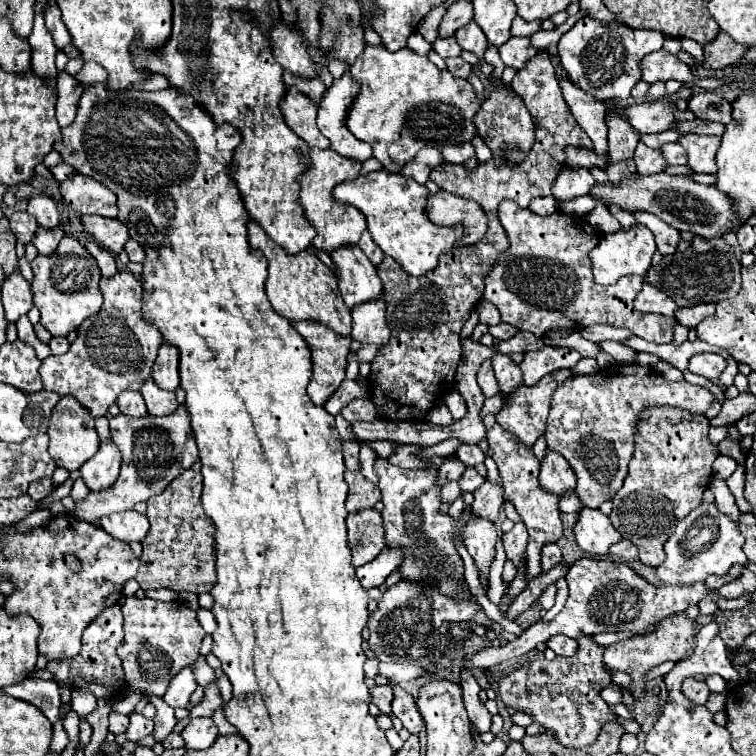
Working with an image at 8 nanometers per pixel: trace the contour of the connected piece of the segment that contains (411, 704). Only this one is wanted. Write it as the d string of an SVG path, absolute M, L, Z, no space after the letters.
M388 683L388 685L392 685L392 689L394 689L392 713L402 721L402 725L404 725L410 733L420 735L424 721L422 721L418 709L416 709L414 697L412 697L408 691L404 691L400 685L396 685L396 683Z

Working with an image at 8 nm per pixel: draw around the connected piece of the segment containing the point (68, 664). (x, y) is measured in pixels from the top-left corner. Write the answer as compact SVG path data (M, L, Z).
M110 605L106 611L102 611L84 631L82 635L82 659L68 659L68 661L50 661L48 671L54 675L54 681L62 689L88 689L94 693L98 699L114 699L118 693L126 689L124 681L124 669L122 663L116 655L118 645L122 643L124 633L122 633L122 611L120 605Z

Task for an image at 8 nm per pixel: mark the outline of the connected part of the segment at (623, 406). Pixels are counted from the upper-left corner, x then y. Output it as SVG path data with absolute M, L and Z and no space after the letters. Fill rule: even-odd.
M638 363L630 365L612 365L608 369L600 369L592 375L574 375L568 381L564 381L554 397L552 397L552 409L548 415L546 425L546 445L550 451L558 451L572 467L578 485L576 495L584 507L598 509L604 501L610 501L614 493L622 487L622 481L628 473L628 463L634 453L634 431L640 419L640 413L650 407L678 407L690 413L706 413L712 407L714 395L706 387L690 385L688 381L666 381L656 369L646 369Z

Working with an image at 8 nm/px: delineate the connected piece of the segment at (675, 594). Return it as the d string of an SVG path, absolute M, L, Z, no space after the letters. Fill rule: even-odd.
M584 557L578 559L568 575L566 575L570 595L564 605L564 609L550 621L550 623L534 623L528 627L520 637L506 645L498 647L486 647L478 649L472 655L462 657L462 667L476 667L476 669L490 669L506 659L521 656L535 649L538 643L546 643L554 635L568 635L568 637L580 637L580 635L596 635L596 633L606 633L606 631L632 631L634 635L642 635L648 631L650 625L660 627L662 619L674 613L686 611L690 605L696 605L700 599L708 595L708 587L704 583L692 583L684 587L674 587L674 585L660 585L654 587L646 579L638 577L628 565L624 563L614 563L608 559L592 559Z

